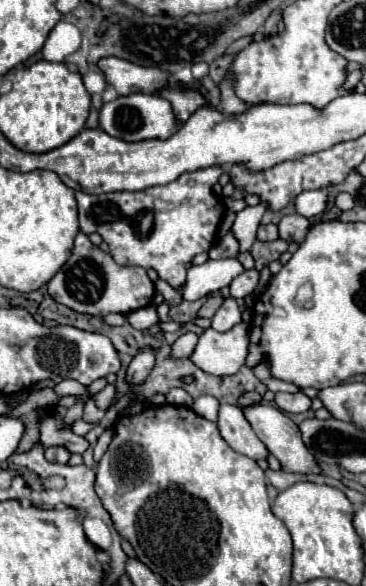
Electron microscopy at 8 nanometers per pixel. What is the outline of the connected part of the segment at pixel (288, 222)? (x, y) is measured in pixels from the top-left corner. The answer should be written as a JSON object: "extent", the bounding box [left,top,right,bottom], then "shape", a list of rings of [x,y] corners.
{"extent":[278,214,310,242],"shape":[[[290,214],[290,216],[282,216],[282,220],[278,222],[278,230],[280,230],[280,238],[286,242],[302,242],[310,230],[310,220],[300,216],[300,214]]]}

